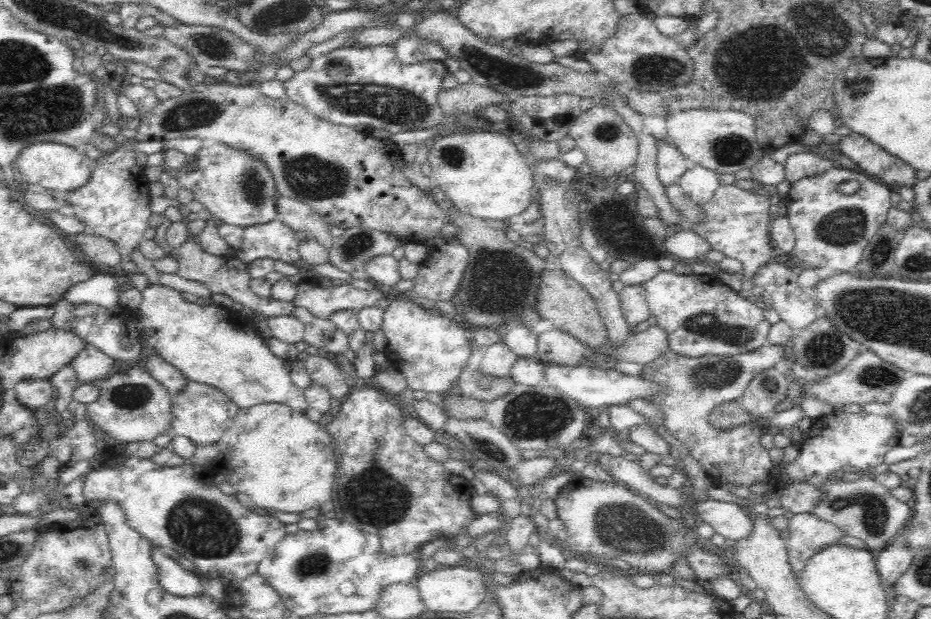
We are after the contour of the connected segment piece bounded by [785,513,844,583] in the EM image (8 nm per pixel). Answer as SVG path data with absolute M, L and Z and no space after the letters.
M799 513L787 521L790 536L786 540L787 556L793 575L800 581L805 564L826 546L837 544L844 535L829 522L814 514Z

